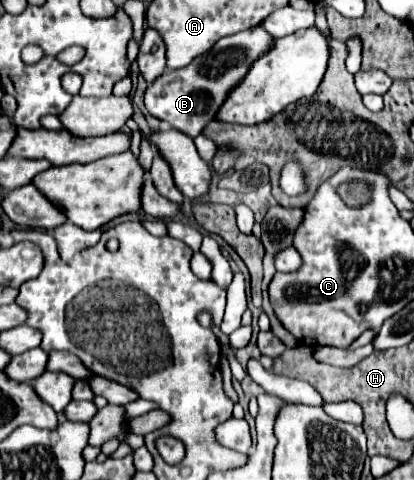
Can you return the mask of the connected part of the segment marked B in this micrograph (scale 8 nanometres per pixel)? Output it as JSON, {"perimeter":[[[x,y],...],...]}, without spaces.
{"perimeter":[[[254,26],[234,36],[218,40],[214,48],[198,56],[186,68],[168,70],[150,84],[144,96],[148,112],[160,120],[170,122],[174,128],[192,138],[198,136],[206,128],[206,124],[214,120],[216,112],[228,98],[228,92],[236,88],[236,84],[240,84],[240,80],[248,74],[252,62],[256,62],[274,48],[274,40],[276,38],[268,34],[262,26]]]}

